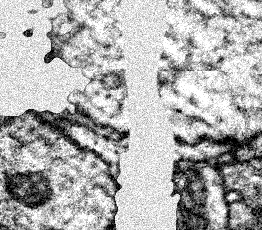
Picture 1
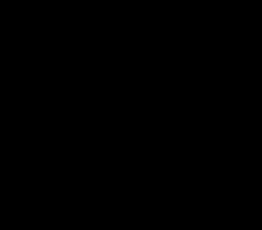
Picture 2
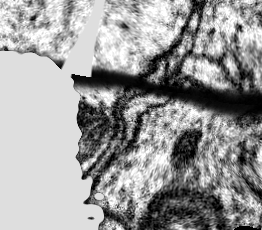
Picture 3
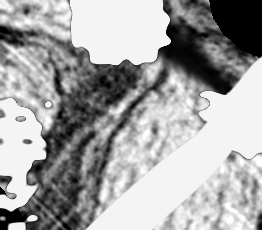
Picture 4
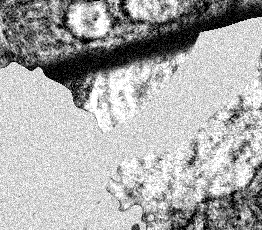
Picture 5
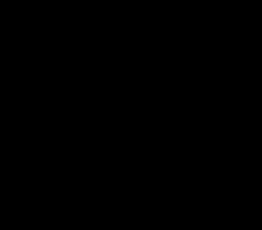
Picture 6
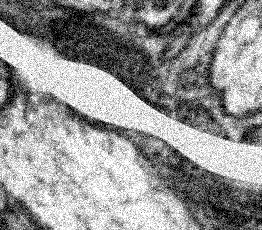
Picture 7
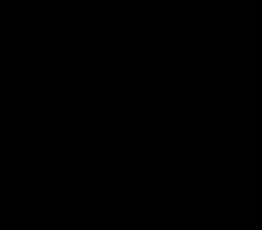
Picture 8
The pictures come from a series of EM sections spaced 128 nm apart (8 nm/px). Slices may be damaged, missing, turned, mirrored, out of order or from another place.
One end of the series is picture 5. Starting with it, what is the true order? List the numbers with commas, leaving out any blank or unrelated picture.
5, 7, 4, 3, 1

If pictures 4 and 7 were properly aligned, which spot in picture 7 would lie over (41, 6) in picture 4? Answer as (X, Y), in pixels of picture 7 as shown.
(192, 30)

